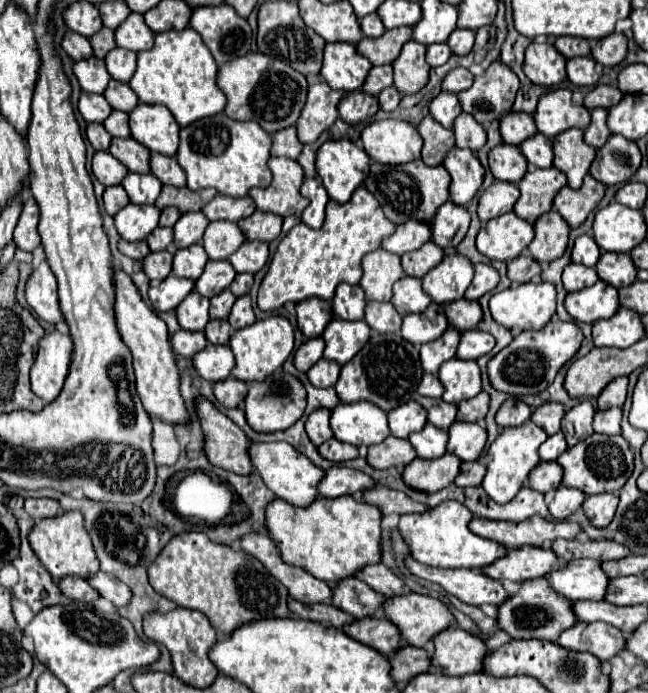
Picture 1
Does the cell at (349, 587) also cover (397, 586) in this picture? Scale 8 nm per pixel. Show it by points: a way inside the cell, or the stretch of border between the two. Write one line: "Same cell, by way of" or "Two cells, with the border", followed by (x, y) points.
Two cells, with the border (355, 577), (359, 581), (365, 582), (372, 590), (374, 590), (374, 592), (382, 594), (382, 596), (385, 598)

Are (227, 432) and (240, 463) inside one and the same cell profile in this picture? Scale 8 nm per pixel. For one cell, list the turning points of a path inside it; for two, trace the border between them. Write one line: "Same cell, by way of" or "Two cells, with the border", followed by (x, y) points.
Same cell, by way of (241, 446)

